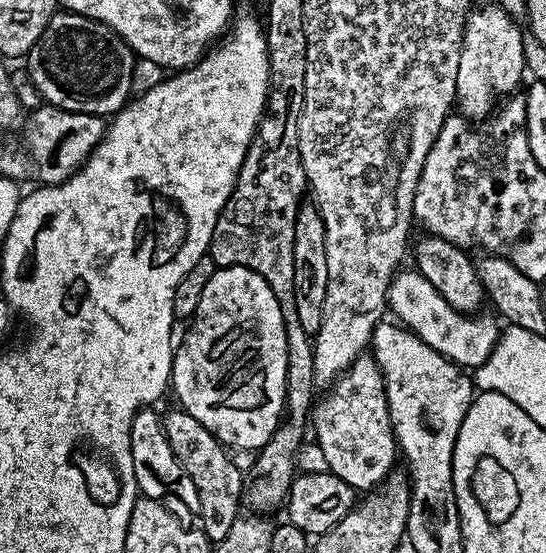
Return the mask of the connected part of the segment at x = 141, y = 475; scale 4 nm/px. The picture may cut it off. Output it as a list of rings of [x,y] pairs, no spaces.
[[[144,408],[133,416],[133,428],[129,428],[129,448],[133,452],[133,476],[139,485],[139,493],[145,498],[162,499],[163,494],[175,494],[175,498],[191,512],[198,511],[197,487],[189,480],[189,472],[181,468],[177,456],[173,456],[173,448],[165,436],[163,419],[155,408]]]

